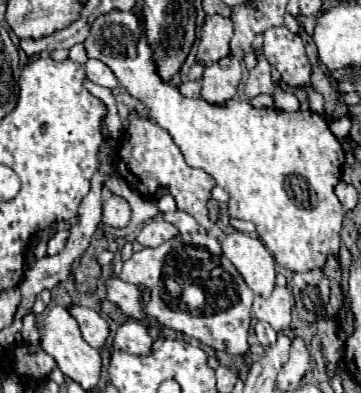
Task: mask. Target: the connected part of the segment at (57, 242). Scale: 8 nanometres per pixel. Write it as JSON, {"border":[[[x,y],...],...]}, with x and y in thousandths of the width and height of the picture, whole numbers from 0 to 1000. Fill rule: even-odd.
{"border":[[[161,588],[139,613],[133,613],[133,649],[155,649],[177,634],[183,623],[183,608],[188,608],[194,588]]]}

